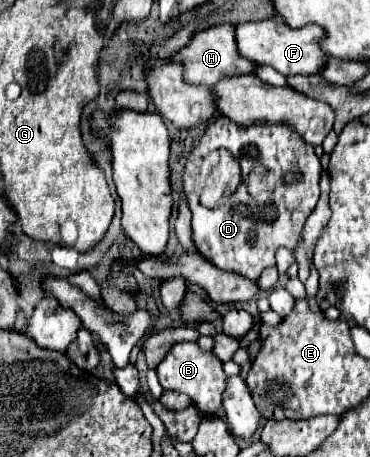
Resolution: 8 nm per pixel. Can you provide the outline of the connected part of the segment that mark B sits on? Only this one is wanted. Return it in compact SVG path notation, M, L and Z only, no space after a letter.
M175 343L157 365L157 377L165 391L187 395L203 417L217 417L221 409L221 395L227 389L227 375L223 371L223 363L213 353L203 353L197 343Z

